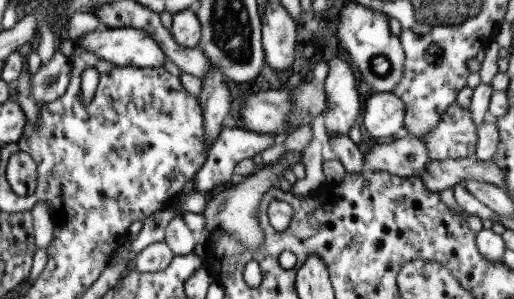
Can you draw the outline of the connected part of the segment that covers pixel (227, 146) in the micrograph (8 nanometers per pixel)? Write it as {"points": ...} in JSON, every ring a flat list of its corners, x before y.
{"points":[[224,127,209,146,201,167,194,173,195,183,192,191,200,191,210,195,218,188,227,185,230,176,234,172,235,164,240,162,240,160,251,158,254,154,260,154,268,146,272,146,276,135,280,136,280,140,282,141,287,134,257,133,240,127]]}

